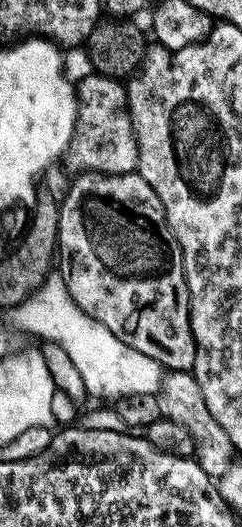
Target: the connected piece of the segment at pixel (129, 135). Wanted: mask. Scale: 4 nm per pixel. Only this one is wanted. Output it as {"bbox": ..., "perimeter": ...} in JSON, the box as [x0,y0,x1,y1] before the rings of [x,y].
{"bbox":[65,75,139,174],"perimeter":[[[90,75],[77,84],[77,122],[65,153],[67,168],[71,174],[134,172],[139,166],[139,147],[127,105],[126,87],[114,76]]]}

